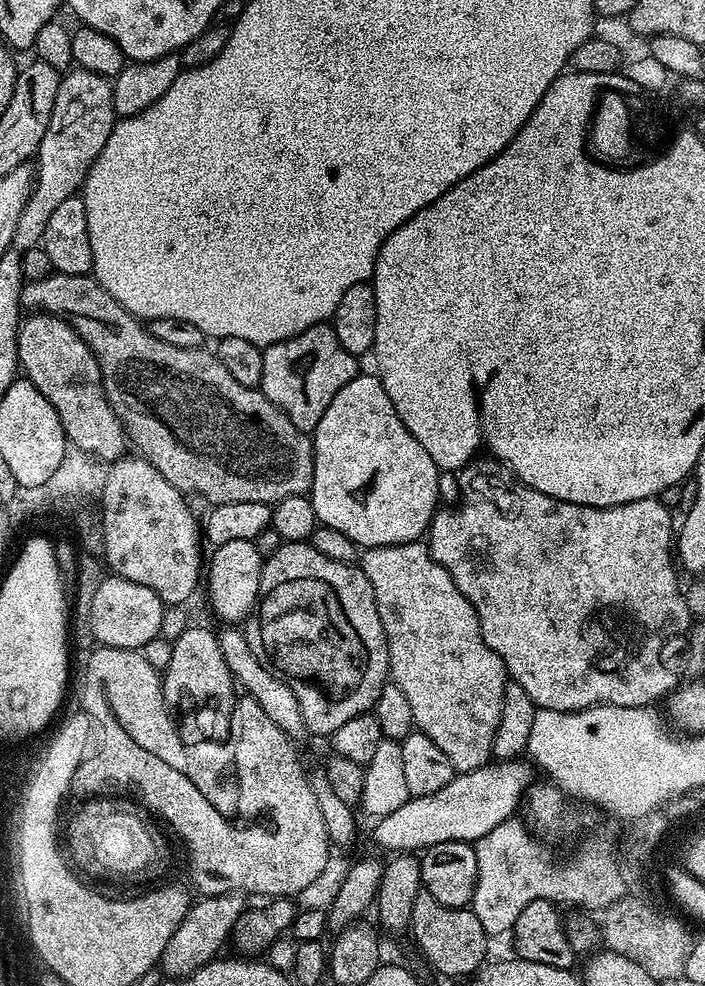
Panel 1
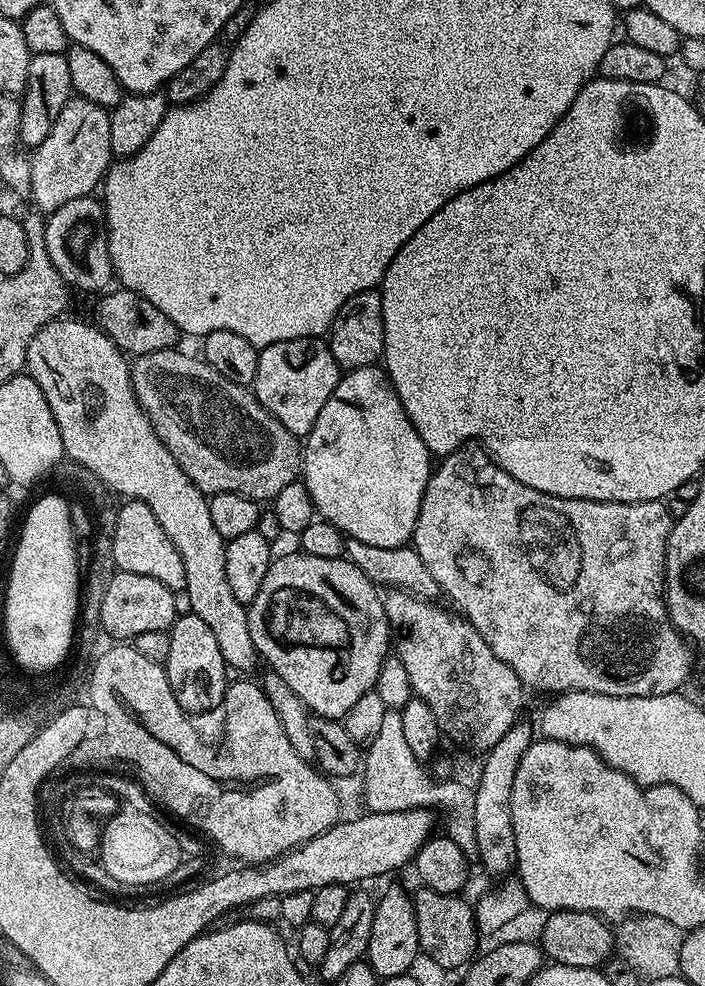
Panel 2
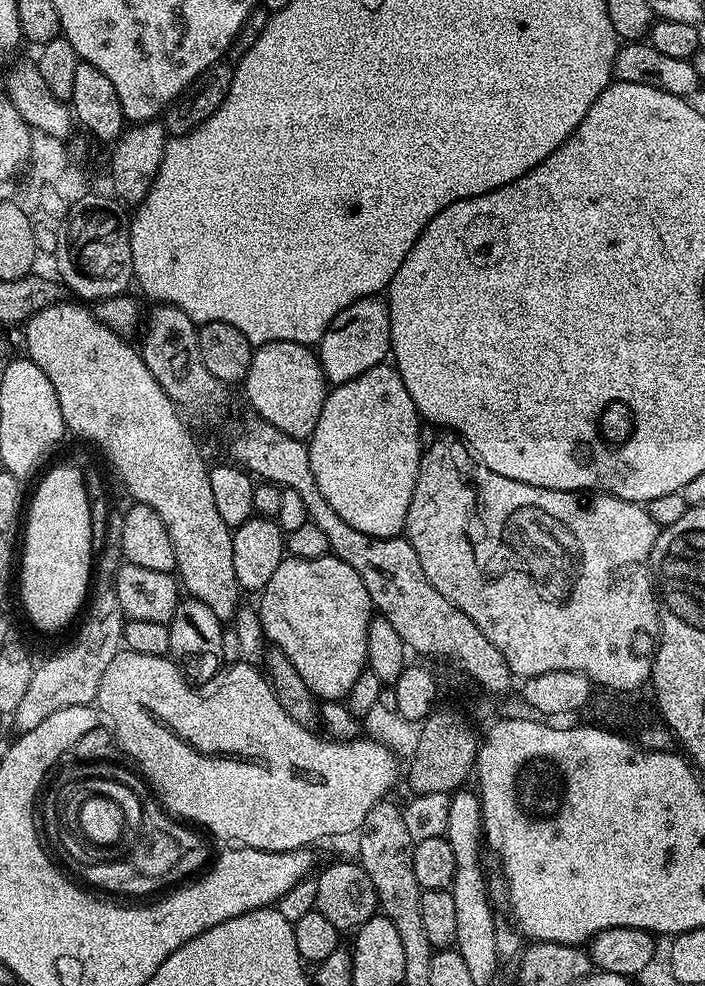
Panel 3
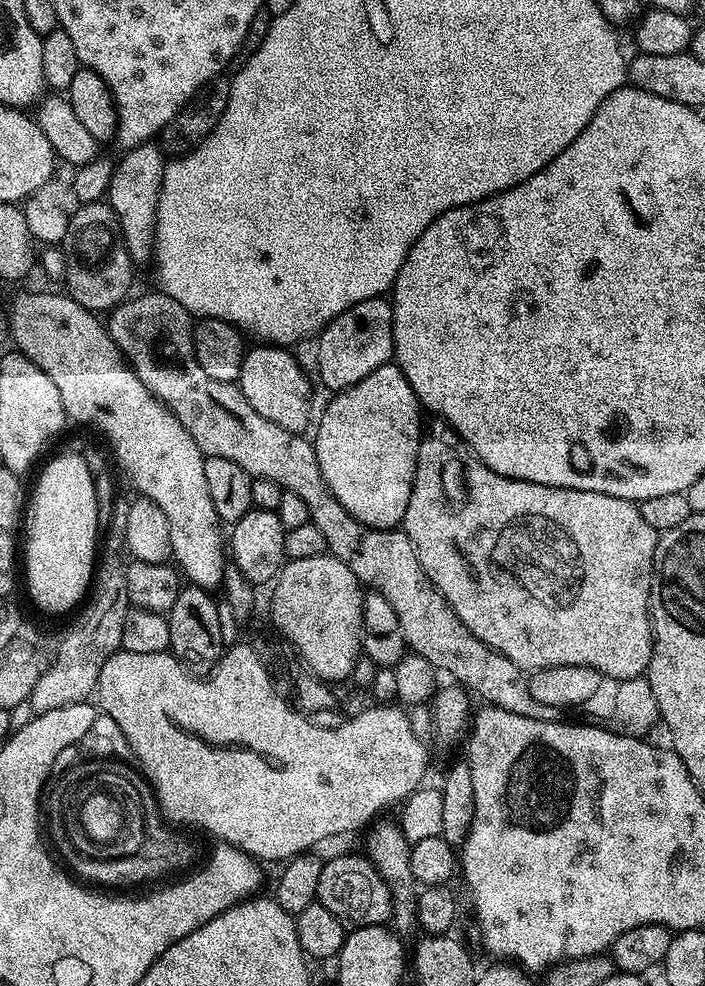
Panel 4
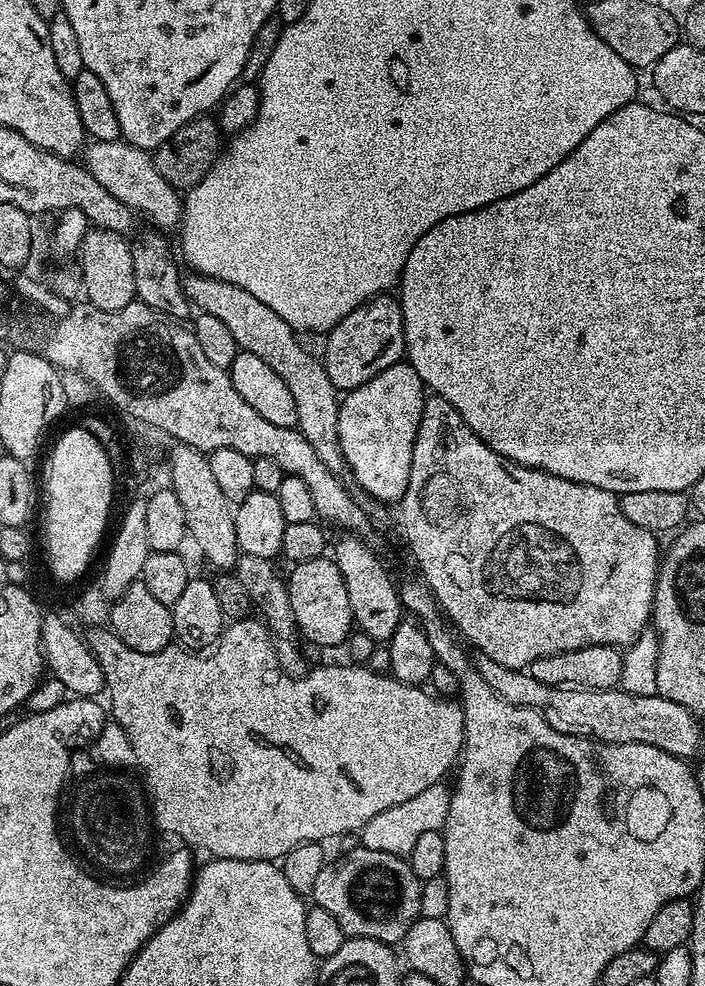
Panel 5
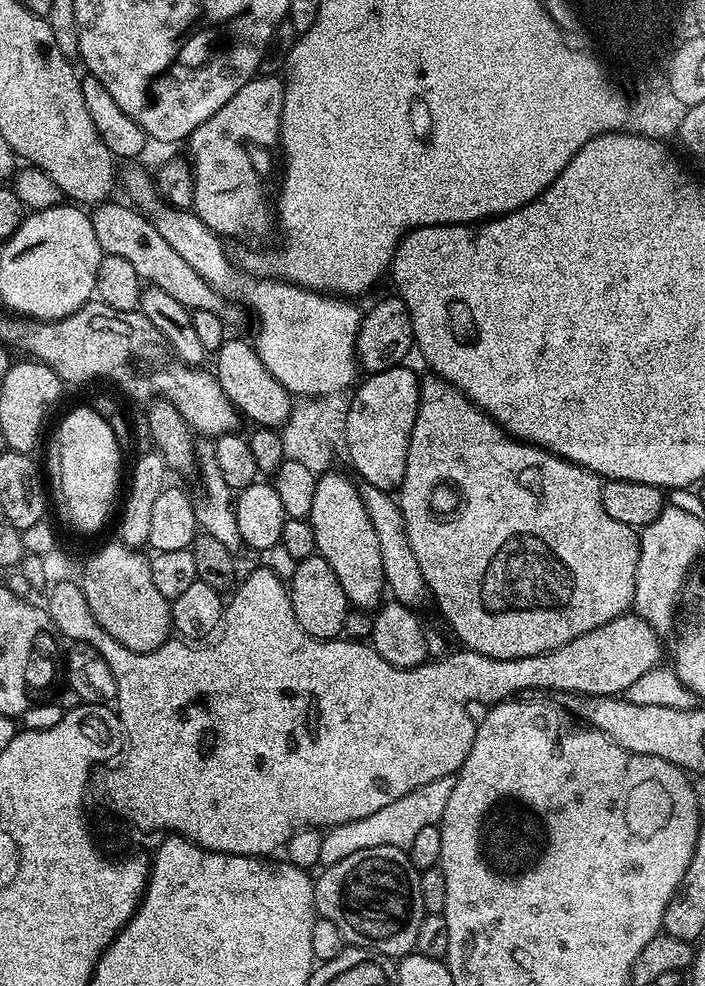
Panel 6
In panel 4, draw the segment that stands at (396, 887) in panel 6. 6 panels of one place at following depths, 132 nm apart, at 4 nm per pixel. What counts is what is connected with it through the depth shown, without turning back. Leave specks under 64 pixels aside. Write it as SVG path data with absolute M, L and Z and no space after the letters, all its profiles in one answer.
M367 855L336 856L333 860L325 859L322 878L318 878L316 898L319 904L326 906L326 910L330 910L330 914L337 916L345 926L361 928L362 926L374 926L375 924L387 925L392 920L392 892Z

